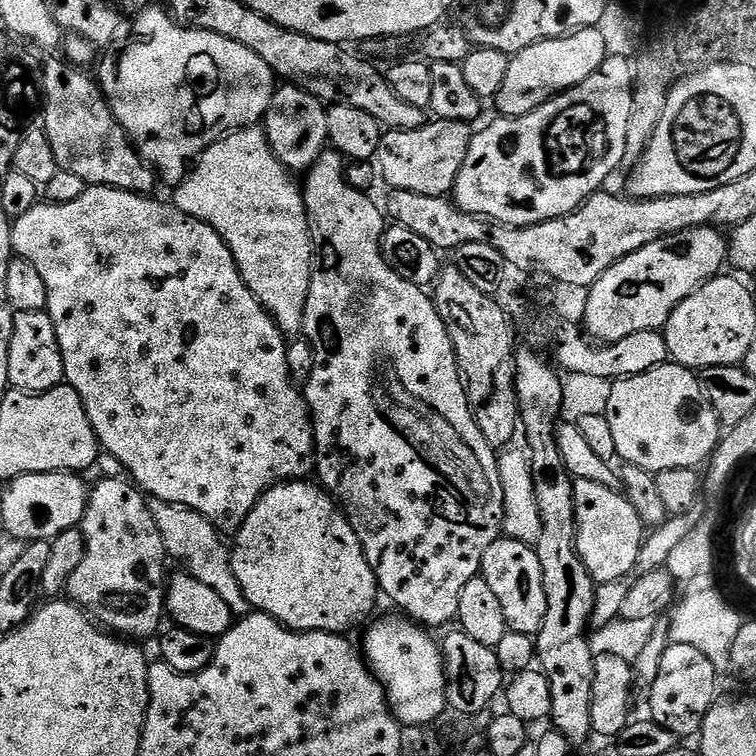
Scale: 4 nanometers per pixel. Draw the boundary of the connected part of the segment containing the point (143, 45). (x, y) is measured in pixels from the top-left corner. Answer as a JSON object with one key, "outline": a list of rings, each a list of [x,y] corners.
{"outline":[[[160,6],[142,9],[126,32],[127,28],[123,33],[124,41],[122,36],[119,43],[105,51],[109,52],[100,64],[98,83],[114,118],[136,147],[137,154],[156,171],[163,183],[164,180],[169,186],[182,183],[194,162],[215,140],[239,128],[259,125],[270,110],[278,77],[254,50],[246,50],[246,46],[222,34],[185,26]]]}

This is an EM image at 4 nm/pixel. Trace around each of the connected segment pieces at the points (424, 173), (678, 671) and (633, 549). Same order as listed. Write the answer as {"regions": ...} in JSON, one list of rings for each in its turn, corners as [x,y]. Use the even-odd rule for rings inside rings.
{"regions":[[[[432,118],[418,130],[385,131],[380,137],[380,145],[376,151],[375,159],[380,160],[380,172],[384,175],[384,180],[388,183],[389,189],[414,190],[414,194],[448,196],[456,187],[458,170],[462,170],[462,162],[466,162],[466,154],[470,150],[473,135],[472,124]]],[[[669,643],[662,654],[662,666],[658,666],[658,678],[654,678],[652,687],[647,689],[650,719],[658,726],[670,730],[677,738],[684,736],[699,737],[700,727],[704,725],[706,714],[717,703],[716,680],[718,674],[710,666],[710,658],[694,646],[682,646]]],[[[575,481],[576,549],[597,584],[622,580],[632,574],[638,562],[639,548],[644,544],[646,526],[638,518],[628,497],[616,488],[607,488],[598,482]]]]}

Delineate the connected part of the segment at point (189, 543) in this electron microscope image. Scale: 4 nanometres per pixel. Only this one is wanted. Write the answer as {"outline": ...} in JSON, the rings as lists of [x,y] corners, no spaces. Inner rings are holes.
{"outline":[[[148,500],[148,509],[154,518],[154,526],[158,526],[158,534],[162,534],[164,551],[169,557],[181,560],[183,571],[198,578],[202,586],[210,586],[230,606],[233,617],[247,616],[253,611],[252,603],[242,594],[242,586],[238,586],[238,578],[234,578],[232,569],[232,553],[229,545],[223,544],[221,533],[212,521],[207,520],[189,508],[177,508],[175,504],[163,504],[160,500]]]}

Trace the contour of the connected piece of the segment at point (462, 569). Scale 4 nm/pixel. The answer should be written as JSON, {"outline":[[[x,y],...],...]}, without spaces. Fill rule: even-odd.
{"outline":[[[325,150],[314,161],[302,180],[304,205],[308,215],[308,233],[312,239],[312,281],[304,307],[303,339],[314,350],[314,370],[308,375],[302,391],[308,410],[312,413],[312,433],[316,443],[315,475],[325,492],[340,505],[344,516],[350,522],[354,534],[358,534],[358,542],[366,554],[366,562],[376,575],[379,591],[384,592],[401,608],[407,619],[429,629],[437,630],[443,624],[453,623],[458,614],[458,598],[462,598],[462,590],[470,578],[480,575],[482,558],[486,550],[490,550],[493,542],[501,539],[504,526],[504,499],[502,498],[502,482],[500,481],[500,462],[497,449],[482,438],[482,430],[478,430],[478,422],[474,422],[474,414],[468,405],[468,395],[464,389],[464,379],[460,377],[460,367],[454,354],[454,342],[450,342],[450,334],[446,330],[446,322],[436,309],[436,301],[425,289],[414,282],[406,282],[402,274],[398,274],[386,262],[384,257],[384,230],[386,216],[380,208],[364,192],[359,192],[344,177],[345,157],[335,150]]]}

